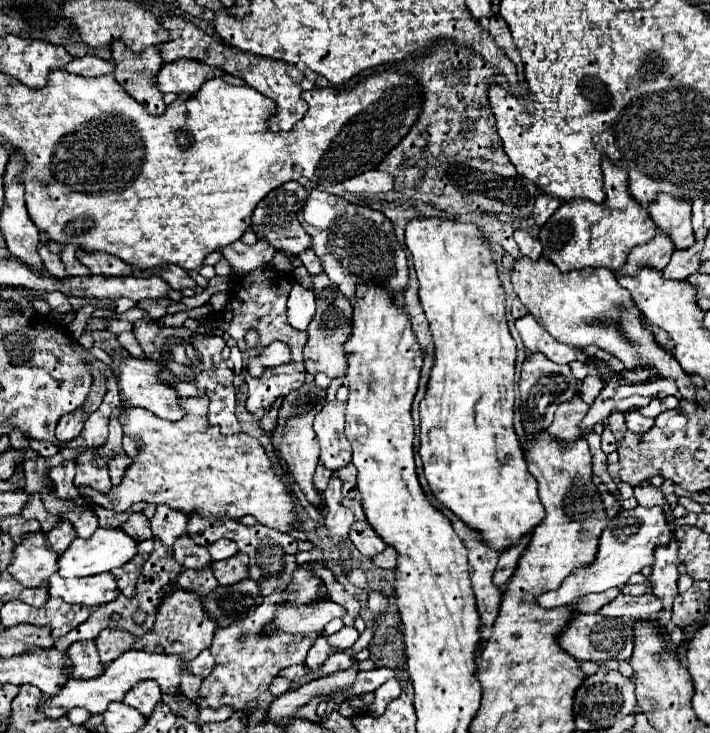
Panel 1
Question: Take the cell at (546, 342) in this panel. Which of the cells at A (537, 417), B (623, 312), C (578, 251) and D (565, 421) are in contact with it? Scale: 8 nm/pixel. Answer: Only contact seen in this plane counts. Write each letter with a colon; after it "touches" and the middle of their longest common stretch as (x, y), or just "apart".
A: touches (547, 359)
B: touches (551, 335)
C: apart
D: apart

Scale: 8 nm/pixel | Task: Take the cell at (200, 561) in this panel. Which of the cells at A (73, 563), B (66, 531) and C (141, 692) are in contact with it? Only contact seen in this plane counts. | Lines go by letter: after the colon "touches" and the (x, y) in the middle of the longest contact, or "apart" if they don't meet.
A: apart
B: apart
C: apart

